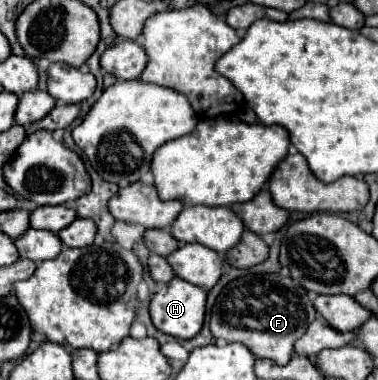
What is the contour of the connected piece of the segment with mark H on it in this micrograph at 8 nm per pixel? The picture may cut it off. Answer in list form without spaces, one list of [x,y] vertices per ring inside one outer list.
[[[174,277],[168,285],[160,287],[150,303],[150,317],[154,327],[176,339],[192,339],[202,329],[204,315],[206,315],[206,291],[178,277]]]

